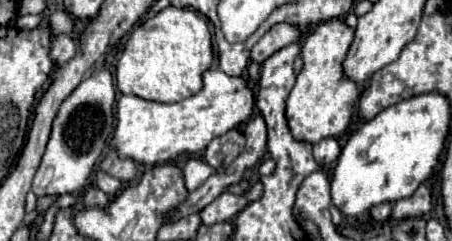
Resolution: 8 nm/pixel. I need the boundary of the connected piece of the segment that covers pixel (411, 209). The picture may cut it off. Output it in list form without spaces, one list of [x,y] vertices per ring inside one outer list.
[[[422,183],[417,192],[411,198],[399,200],[393,204],[393,220],[405,220],[405,218],[421,218],[433,208],[431,191],[428,186]]]

